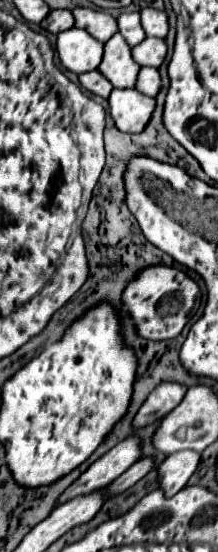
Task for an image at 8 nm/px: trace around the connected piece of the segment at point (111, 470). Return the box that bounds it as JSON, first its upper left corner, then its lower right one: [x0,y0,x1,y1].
[56,436,140,506]

